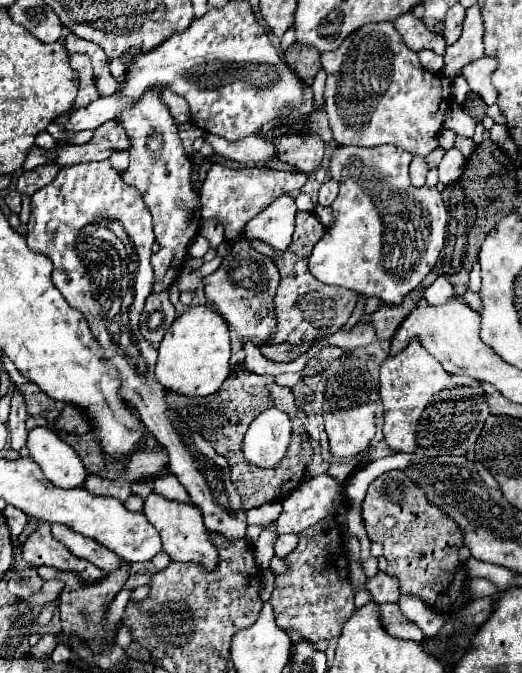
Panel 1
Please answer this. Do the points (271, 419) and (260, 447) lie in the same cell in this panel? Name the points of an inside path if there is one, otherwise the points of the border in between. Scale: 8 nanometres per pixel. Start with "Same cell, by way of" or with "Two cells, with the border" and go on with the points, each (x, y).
Same cell, by way of (266, 433)

